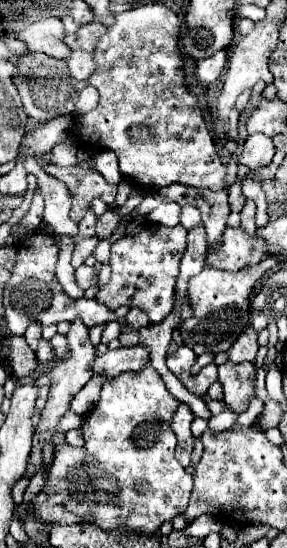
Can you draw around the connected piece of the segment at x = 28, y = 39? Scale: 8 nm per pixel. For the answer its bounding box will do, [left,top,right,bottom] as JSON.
[23,18,71,58]

